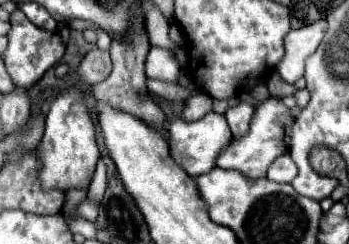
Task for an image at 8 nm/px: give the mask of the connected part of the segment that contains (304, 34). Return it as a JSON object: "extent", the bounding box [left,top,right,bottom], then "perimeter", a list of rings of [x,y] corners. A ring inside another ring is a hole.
{"extent":[276,20,326,84],"perimeter":[[[326,20],[308,24],[298,30],[290,30],[290,34],[284,38],[286,54],[280,60],[280,64],[276,66],[282,80],[294,84],[298,78],[304,76],[306,58],[316,52],[318,44],[324,36],[324,30],[326,30]]]}

